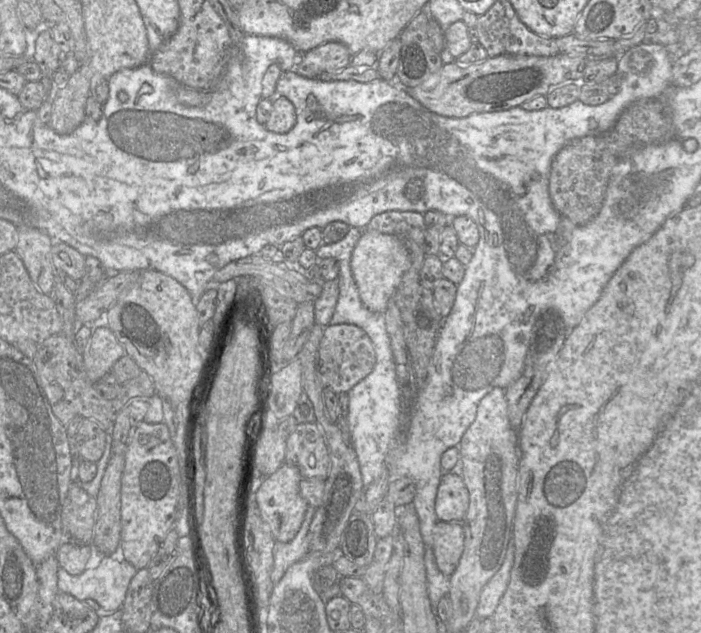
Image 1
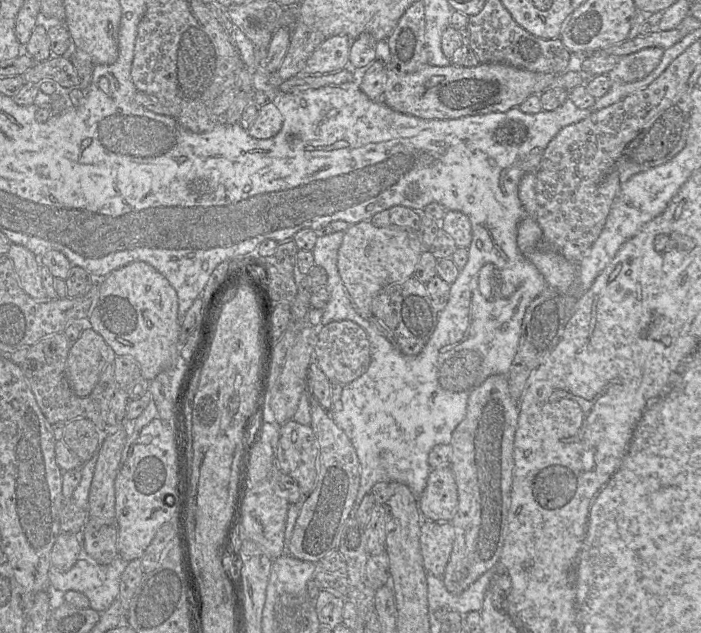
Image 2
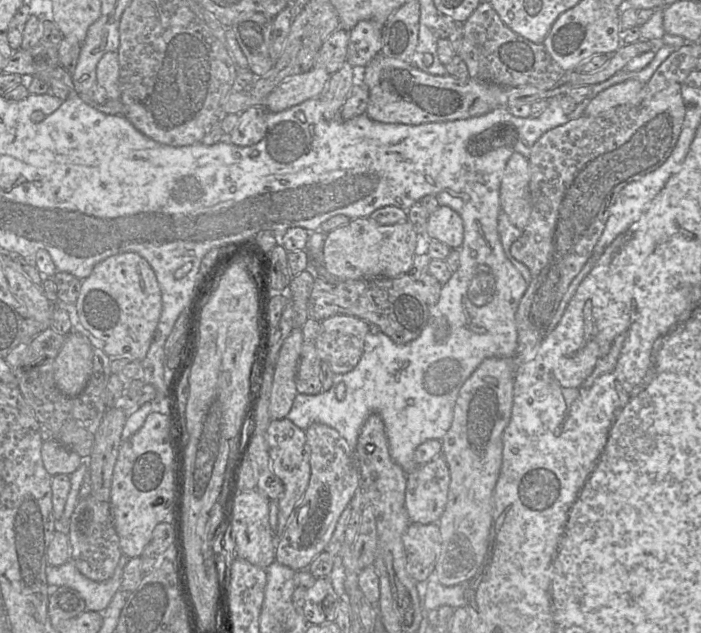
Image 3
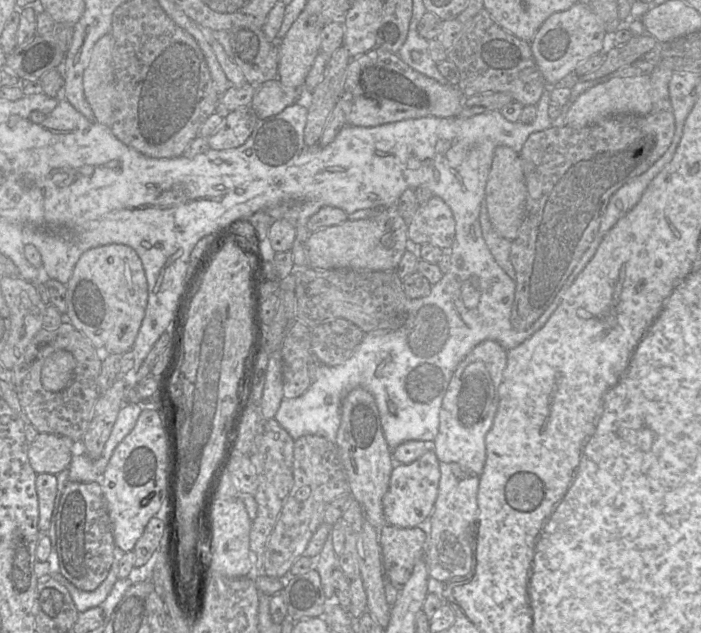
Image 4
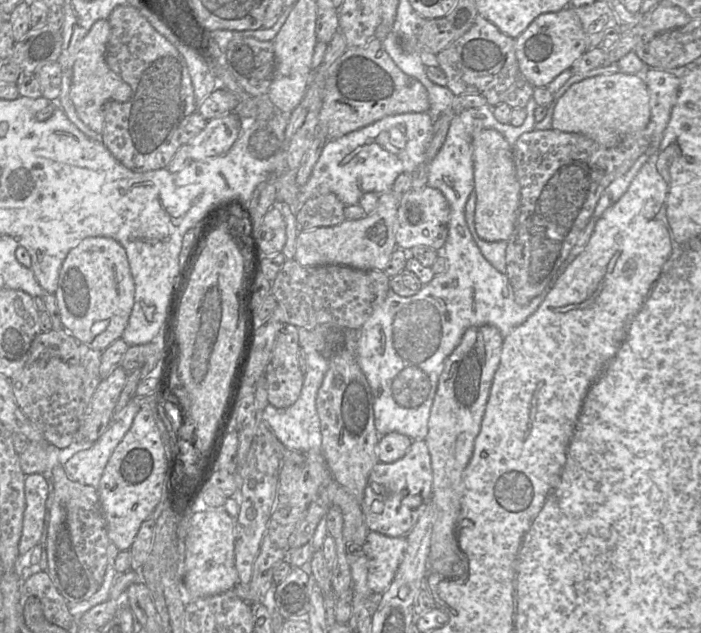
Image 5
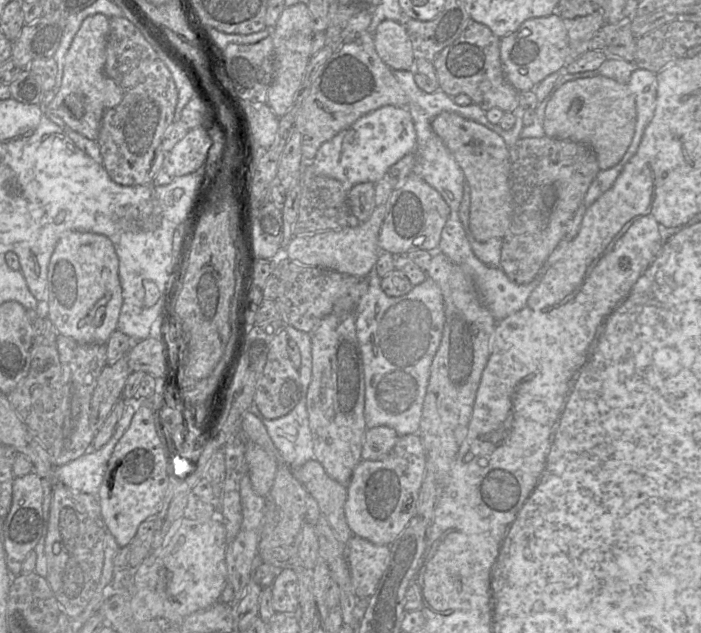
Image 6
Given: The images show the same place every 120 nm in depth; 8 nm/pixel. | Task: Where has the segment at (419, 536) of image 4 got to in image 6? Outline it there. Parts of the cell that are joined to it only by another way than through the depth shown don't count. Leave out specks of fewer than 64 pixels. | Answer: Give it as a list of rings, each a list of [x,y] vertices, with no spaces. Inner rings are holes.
[[[352,536],[345,545],[345,551],[355,595],[358,598],[369,598],[387,567],[388,545],[376,545]]]

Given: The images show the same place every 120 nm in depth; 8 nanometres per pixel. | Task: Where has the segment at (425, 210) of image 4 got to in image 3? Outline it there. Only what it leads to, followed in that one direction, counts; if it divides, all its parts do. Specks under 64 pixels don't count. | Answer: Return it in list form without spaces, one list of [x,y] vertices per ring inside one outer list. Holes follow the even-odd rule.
[[[439,206],[428,217],[425,238],[440,241],[451,249],[460,248],[464,238],[461,216],[448,206]]]

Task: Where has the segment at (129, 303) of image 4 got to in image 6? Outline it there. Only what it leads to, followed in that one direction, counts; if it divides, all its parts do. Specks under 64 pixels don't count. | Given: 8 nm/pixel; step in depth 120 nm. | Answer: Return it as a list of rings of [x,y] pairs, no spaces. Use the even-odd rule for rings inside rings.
[[[68,231],[56,244],[48,265],[48,318],[59,334],[82,344],[106,345],[111,334],[118,329],[123,303],[119,278],[119,258],[111,240],[101,234]]]

